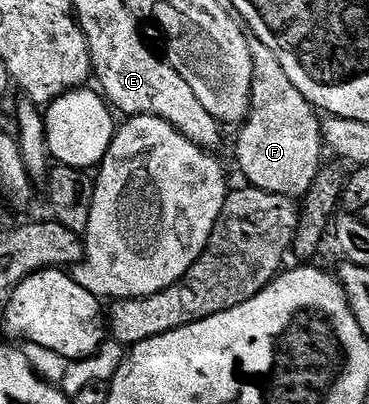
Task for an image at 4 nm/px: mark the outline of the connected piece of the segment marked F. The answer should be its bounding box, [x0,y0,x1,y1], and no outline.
[238,46,324,198]

